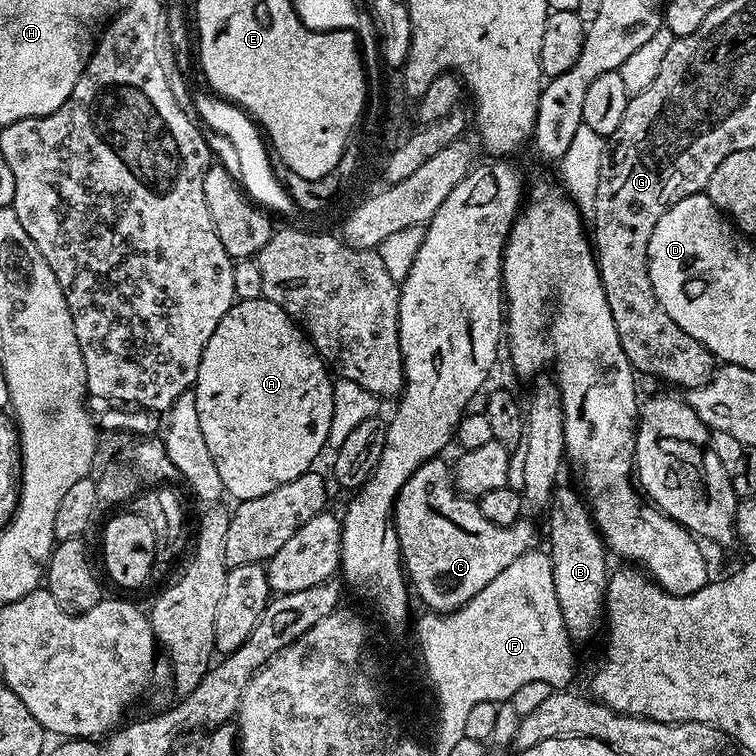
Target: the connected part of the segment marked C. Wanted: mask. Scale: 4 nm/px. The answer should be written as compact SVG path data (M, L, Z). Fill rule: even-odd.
M444 458L427 460L402 486L396 495L396 533L400 543L400 559L404 561L404 570L411 587L420 595L425 609L433 612L456 612L478 590L486 590L510 562L522 558L522 554L533 551L536 544L536 528L528 518L515 520L510 526L494 526L486 514L482 514L479 503L456 488L453 469Z

